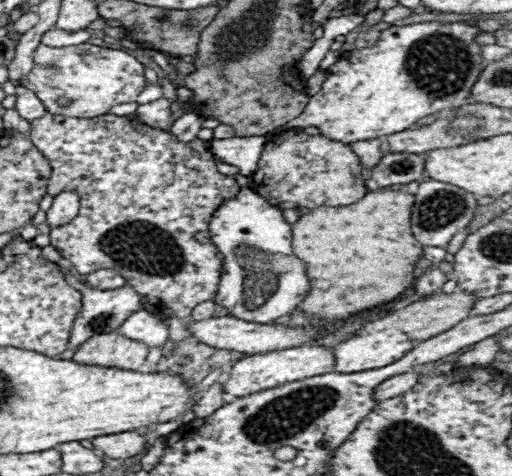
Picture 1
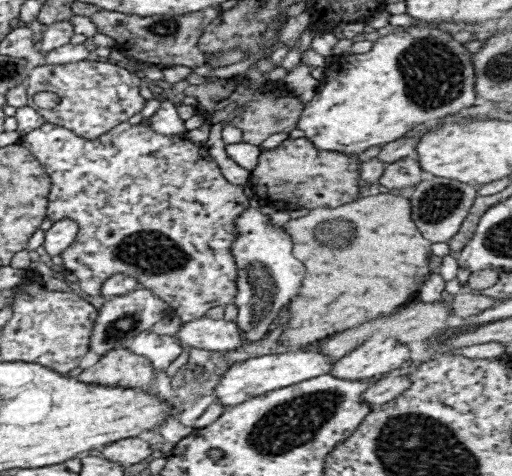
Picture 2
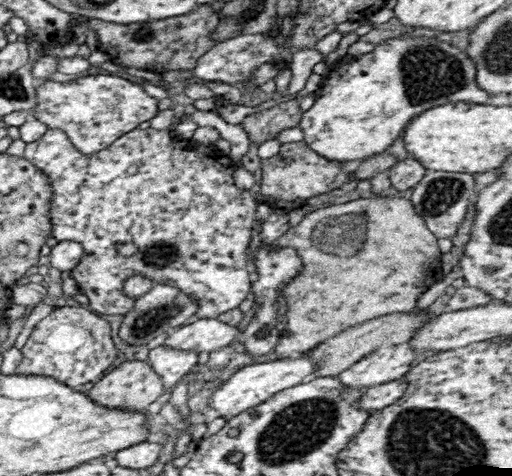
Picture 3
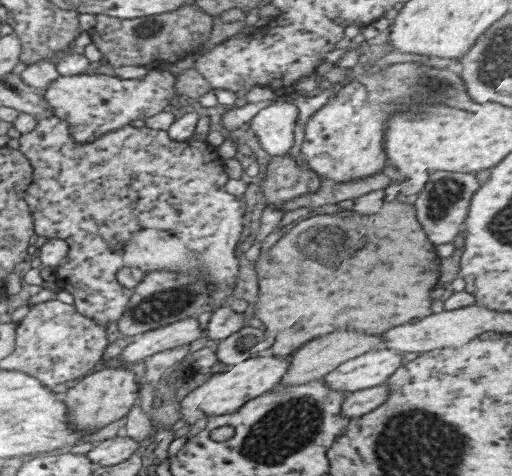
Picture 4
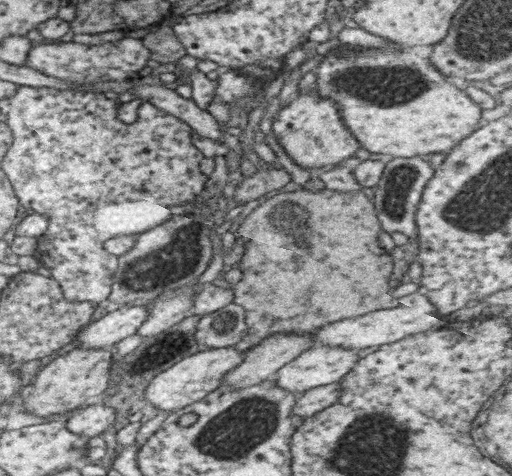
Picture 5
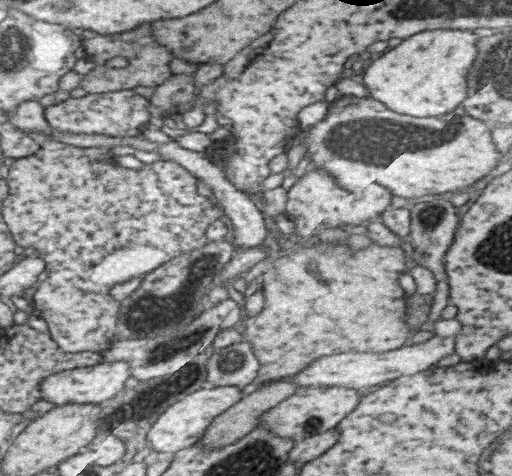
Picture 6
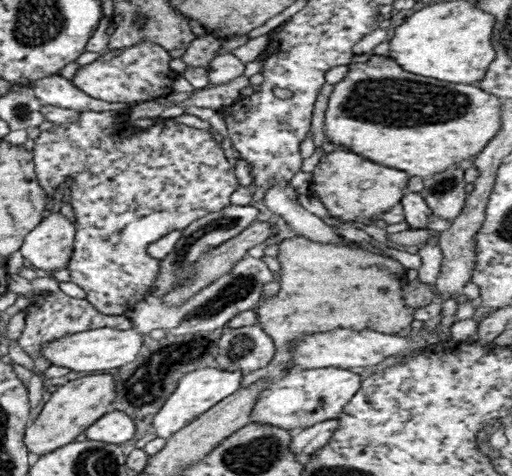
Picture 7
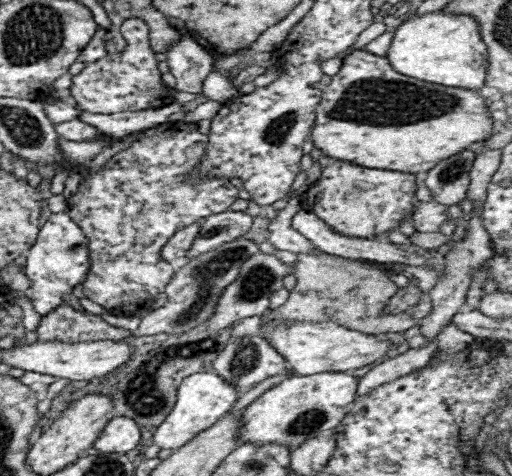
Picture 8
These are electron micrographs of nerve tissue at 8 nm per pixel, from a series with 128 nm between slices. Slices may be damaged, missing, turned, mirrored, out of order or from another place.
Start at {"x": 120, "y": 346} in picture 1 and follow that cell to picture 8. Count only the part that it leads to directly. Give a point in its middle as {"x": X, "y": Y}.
{"x": 74, "y": 431}

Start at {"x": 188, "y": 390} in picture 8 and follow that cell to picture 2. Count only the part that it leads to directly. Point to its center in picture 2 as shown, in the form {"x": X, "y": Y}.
{"x": 265, "y": 373}

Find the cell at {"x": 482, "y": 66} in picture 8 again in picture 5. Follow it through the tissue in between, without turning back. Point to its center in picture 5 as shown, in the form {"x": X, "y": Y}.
{"x": 412, "y": 8}

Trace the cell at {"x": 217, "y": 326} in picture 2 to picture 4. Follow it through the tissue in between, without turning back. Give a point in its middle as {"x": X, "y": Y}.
{"x": 185, "y": 332}

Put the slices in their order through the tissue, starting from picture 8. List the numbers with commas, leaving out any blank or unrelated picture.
8, 7, 6, 5, 4, 3, 2, 1

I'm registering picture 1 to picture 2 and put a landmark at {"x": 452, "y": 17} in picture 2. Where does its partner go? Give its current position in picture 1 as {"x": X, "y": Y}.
{"x": 460, "y": 22}

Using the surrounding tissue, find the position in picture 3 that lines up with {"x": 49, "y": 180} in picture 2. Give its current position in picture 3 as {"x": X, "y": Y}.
{"x": 52, "y": 192}

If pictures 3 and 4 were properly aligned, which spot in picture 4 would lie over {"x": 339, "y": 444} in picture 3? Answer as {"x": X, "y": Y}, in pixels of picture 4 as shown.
{"x": 331, "y": 439}

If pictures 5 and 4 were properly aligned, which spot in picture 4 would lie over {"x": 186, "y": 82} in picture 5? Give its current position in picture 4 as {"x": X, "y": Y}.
{"x": 214, "y": 113}

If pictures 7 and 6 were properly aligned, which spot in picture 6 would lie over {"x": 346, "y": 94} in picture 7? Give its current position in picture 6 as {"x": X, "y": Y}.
{"x": 319, "y": 133}

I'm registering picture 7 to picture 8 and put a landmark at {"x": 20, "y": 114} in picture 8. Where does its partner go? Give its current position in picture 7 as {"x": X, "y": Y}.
{"x": 23, "y": 102}

